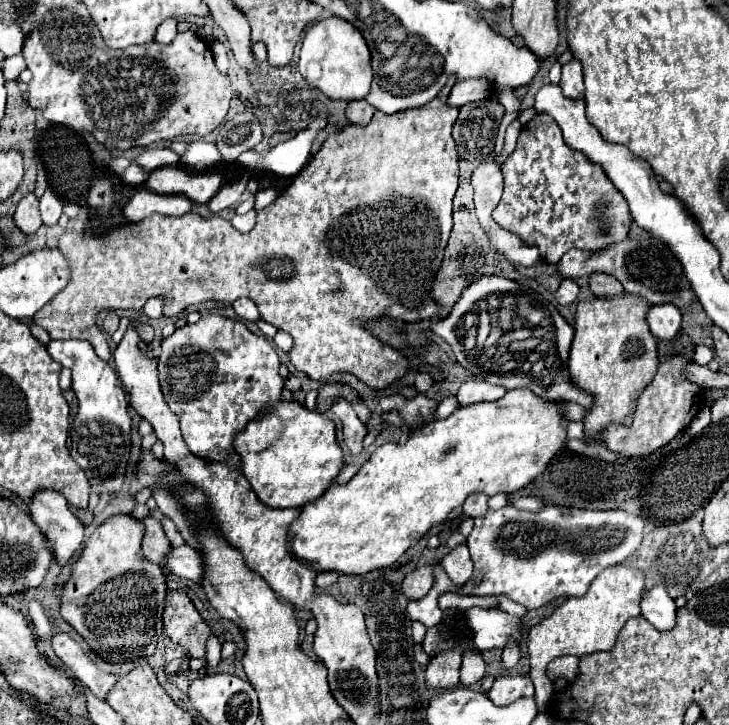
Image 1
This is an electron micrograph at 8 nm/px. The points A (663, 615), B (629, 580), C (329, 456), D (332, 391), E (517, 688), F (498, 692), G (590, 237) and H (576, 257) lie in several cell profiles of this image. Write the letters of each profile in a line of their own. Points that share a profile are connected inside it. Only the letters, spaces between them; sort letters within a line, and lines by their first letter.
A
B
C
D
E F
G
H

